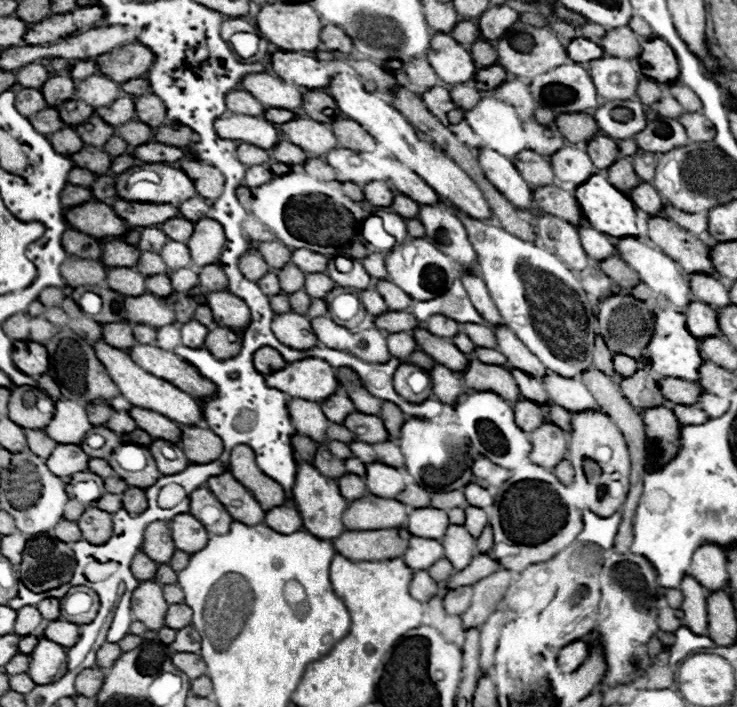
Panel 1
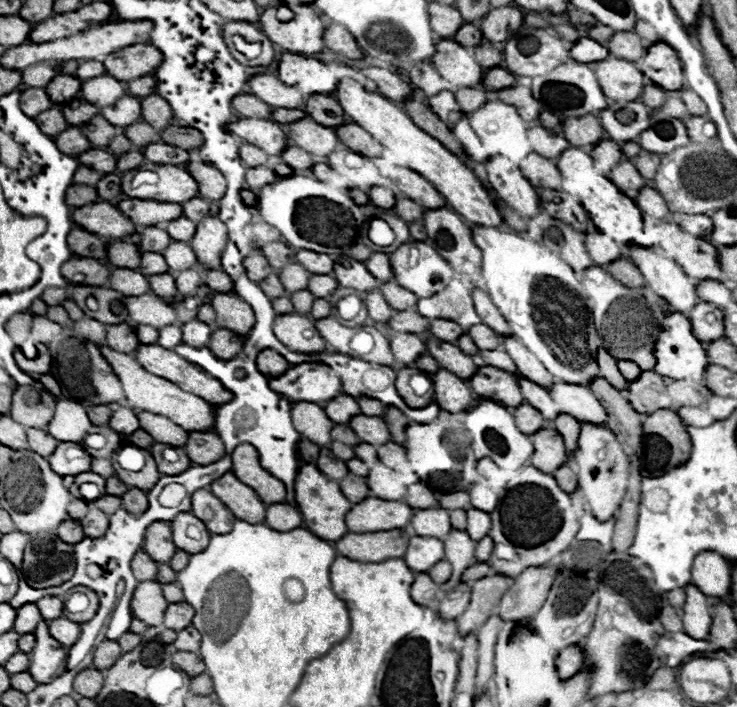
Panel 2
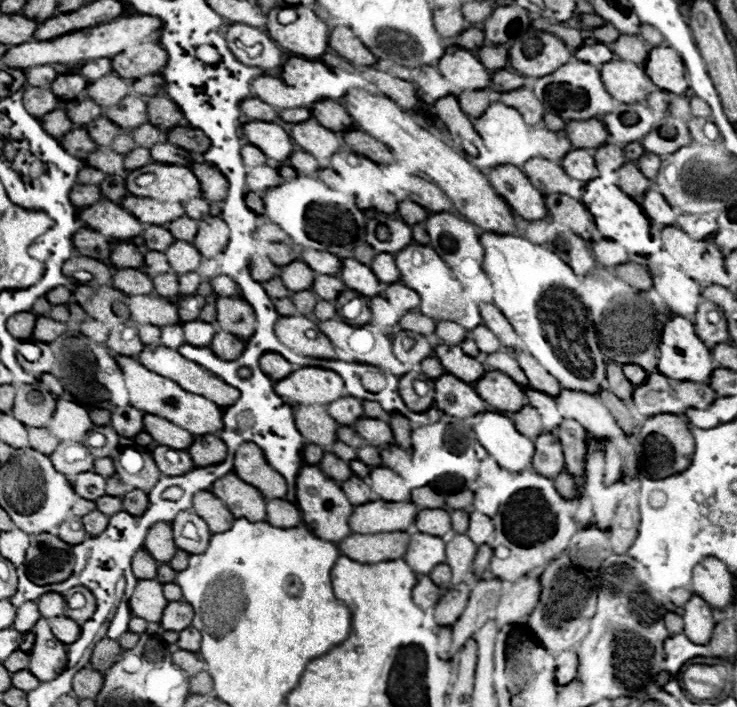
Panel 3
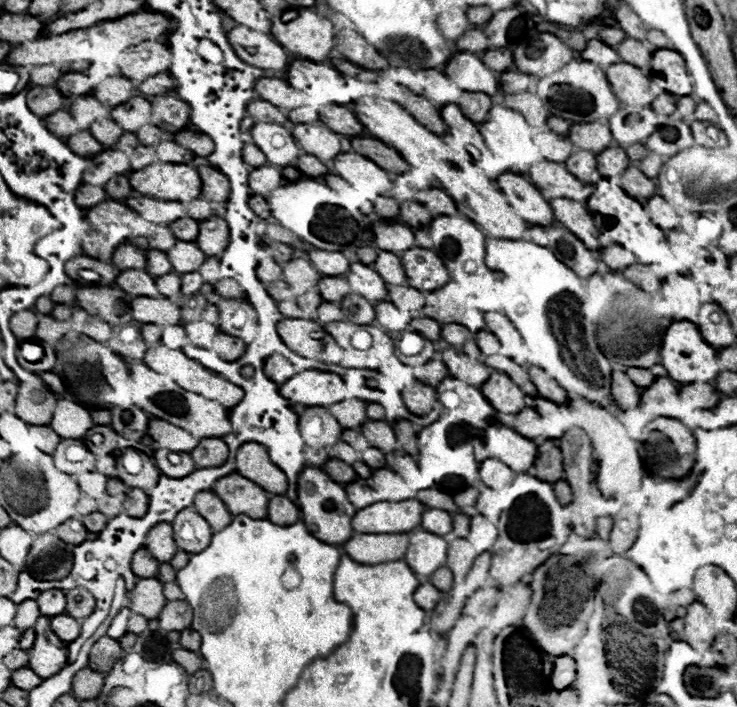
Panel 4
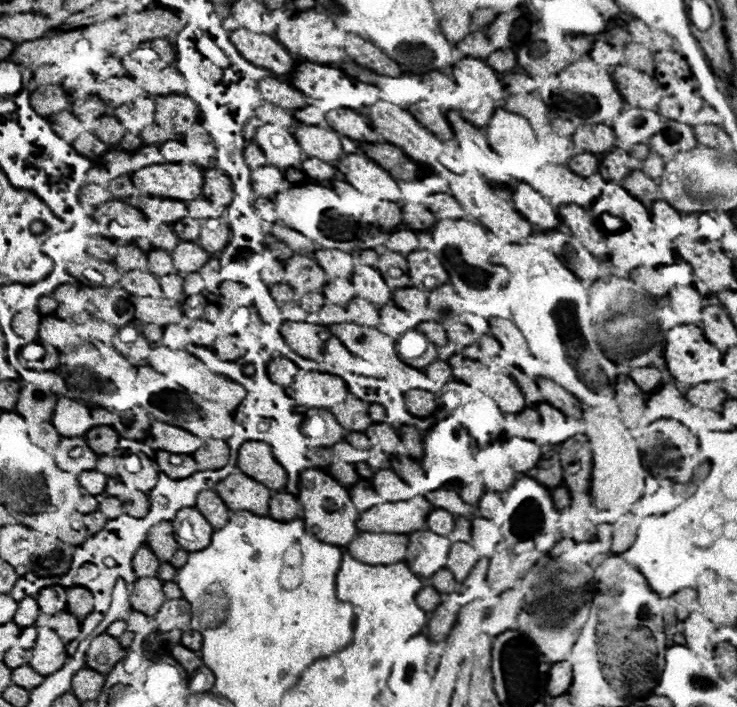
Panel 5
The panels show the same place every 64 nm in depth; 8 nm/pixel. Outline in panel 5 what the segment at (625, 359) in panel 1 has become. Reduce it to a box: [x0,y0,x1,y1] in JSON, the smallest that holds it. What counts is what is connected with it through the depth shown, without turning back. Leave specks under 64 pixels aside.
[625,368,660,390]

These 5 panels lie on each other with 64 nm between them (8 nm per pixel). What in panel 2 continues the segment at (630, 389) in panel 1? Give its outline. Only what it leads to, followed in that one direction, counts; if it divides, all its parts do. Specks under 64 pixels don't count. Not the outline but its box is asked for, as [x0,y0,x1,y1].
[626,372,674,414]

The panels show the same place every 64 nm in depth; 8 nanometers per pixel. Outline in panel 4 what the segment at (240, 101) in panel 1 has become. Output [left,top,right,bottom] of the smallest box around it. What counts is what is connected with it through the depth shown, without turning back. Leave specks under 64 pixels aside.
[246,100,286,124]

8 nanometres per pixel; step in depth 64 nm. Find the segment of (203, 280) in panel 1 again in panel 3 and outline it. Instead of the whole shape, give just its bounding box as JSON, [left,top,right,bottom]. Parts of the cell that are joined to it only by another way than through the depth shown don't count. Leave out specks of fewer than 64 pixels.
[210,276,238,296]

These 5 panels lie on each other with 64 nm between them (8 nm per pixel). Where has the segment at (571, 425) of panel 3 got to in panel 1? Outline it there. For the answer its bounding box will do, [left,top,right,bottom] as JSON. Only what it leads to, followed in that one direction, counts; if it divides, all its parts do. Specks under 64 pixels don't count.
[548,406,570,430]

